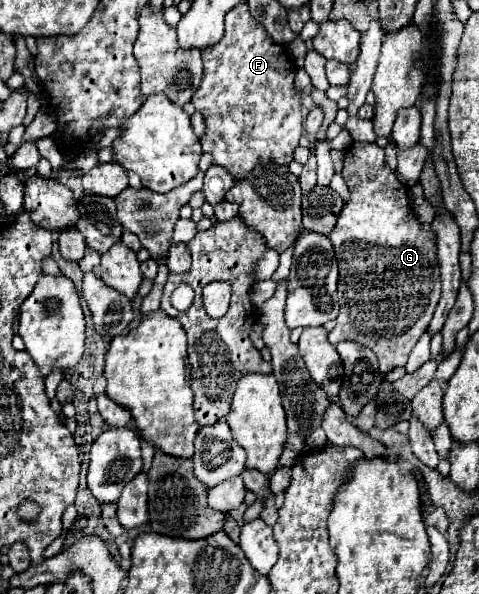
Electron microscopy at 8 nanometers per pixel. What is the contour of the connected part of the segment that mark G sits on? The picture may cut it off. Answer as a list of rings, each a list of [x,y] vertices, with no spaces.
[[[354,142],[346,150],[342,176],[350,188],[350,200],[344,204],[330,242],[336,252],[340,278],[338,278],[338,304],[340,312],[336,328],[328,334],[330,344],[354,340],[368,346],[380,360],[380,372],[386,374],[396,366],[404,366],[416,338],[428,328],[434,308],[440,298],[440,272],[434,252],[434,234],[430,224],[418,222],[410,206],[408,186],[402,184],[394,170],[384,160],[384,150],[374,142]]]

